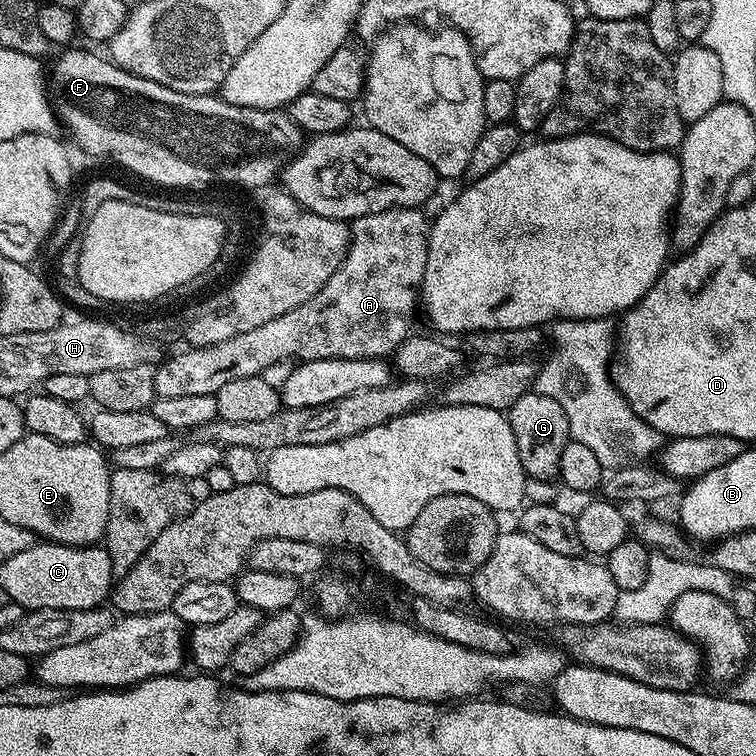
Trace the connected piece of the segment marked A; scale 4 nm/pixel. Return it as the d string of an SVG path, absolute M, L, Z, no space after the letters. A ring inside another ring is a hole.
M388 208L385 212L366 214L351 221L351 244L348 245L348 253L338 266L336 272L330 276L329 280L325 282L317 293L313 294L304 304L298 305L296 309L292 309L280 317L274 317L272 321L268 321L265 325L258 326L248 333L238 334L228 341L218 342L217 344L206 345L204 347L192 346L187 349L189 352L180 352L177 356L170 357L165 364L157 363L155 365L156 373L154 374L154 390L156 391L156 395L162 398L186 398L186 394L215 395L226 382L230 382L234 378L259 376L267 368L279 365L281 362L288 362L291 356L294 358L293 361L296 362L325 360L326 358L346 358L347 360L370 358L371 360L379 360L391 357L399 344L410 335L411 328L408 327L412 324L412 311L418 308L418 289L424 282L424 271L426 270L426 262L428 261L428 234L430 224L427 219L424 221L422 213L423 211L420 208Z

